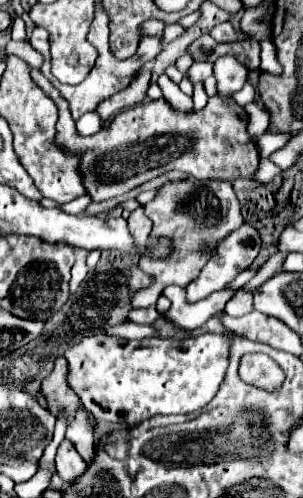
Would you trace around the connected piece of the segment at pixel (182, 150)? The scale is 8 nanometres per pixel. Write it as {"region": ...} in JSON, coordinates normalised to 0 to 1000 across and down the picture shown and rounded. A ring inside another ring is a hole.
{"region":[[[106,137],[99,153],[125,173],[139,173],[139,181],[152,181],[152,189],[191,213],[191,293],[218,293],[231,309],[264,313],[271,369],[284,373],[284,390],[304,398],[304,406],[403,394],[436,378],[475,369],[482,361],[568,341],[574,333],[581,341],[601,341],[653,361],[726,357],[759,365],[799,353],[832,357],[851,341],[858,301],[818,269],[812,221],[759,197],[700,193],[667,221],[634,221],[627,229],[594,229],[561,213],[561,205],[541,205],[541,197],[469,205],[455,213],[389,225],[370,237],[370,245],[310,273],[271,277],[251,269],[224,205],[165,169],[165,161],[145,157],[145,149],[125,137]],[[363,353],[376,353],[396,382],[363,382]]]}

